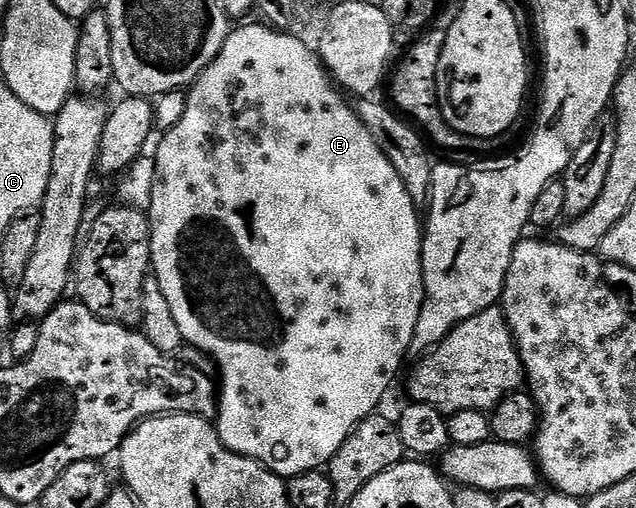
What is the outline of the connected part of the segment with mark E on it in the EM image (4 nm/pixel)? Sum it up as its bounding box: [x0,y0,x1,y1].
[147,23,425,478]

